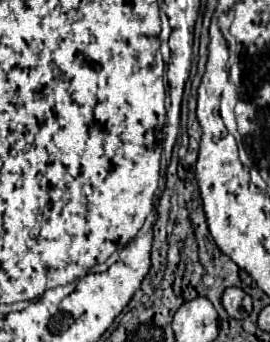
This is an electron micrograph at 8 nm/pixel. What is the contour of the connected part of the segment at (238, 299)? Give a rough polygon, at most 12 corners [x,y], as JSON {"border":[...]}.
{"border":[[240,287],[222,293],[222,307],[234,319],[246,319],[252,297]]}

